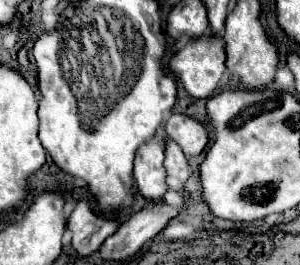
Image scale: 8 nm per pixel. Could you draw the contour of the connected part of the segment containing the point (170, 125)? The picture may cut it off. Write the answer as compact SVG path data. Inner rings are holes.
M173 114L165 122L165 132L183 148L185 154L191 154L191 156L201 154L209 142L209 132L205 124L185 114Z

